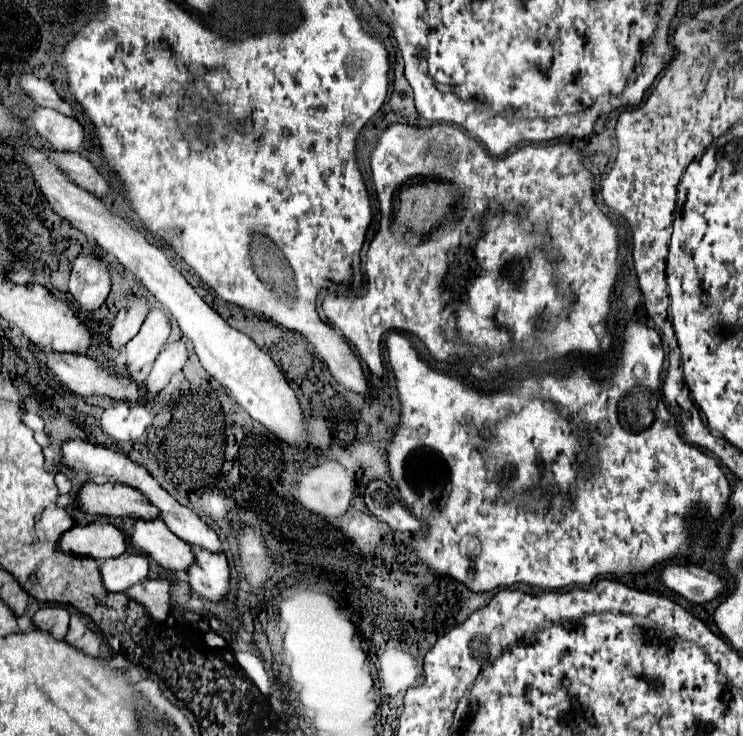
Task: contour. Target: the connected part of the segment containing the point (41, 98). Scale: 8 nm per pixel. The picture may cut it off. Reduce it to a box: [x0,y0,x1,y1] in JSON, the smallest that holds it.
[18,74,74,118]

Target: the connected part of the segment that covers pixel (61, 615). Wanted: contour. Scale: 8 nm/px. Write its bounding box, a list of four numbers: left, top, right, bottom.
[32,606,70,638]

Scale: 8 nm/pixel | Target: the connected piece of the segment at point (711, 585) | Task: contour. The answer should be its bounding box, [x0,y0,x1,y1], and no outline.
[660,562,726,604]

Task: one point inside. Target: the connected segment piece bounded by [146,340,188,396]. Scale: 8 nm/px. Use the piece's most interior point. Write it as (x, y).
(173, 357)

